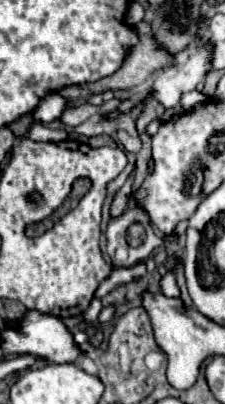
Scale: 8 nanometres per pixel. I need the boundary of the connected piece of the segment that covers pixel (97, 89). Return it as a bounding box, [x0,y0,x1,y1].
[58,21,172,99]

